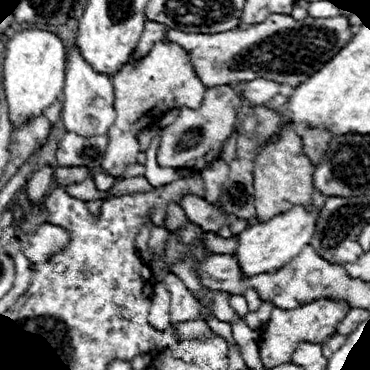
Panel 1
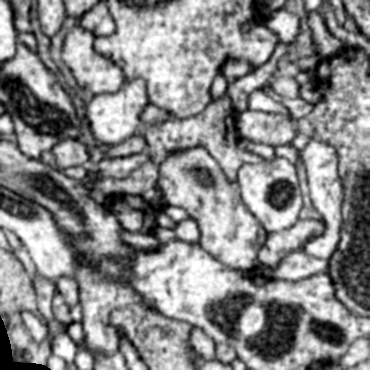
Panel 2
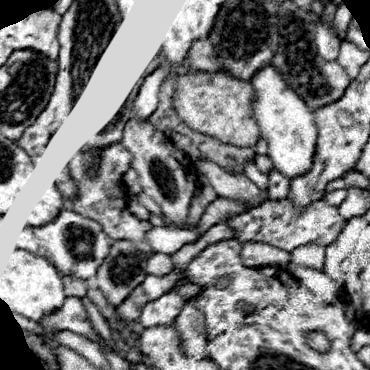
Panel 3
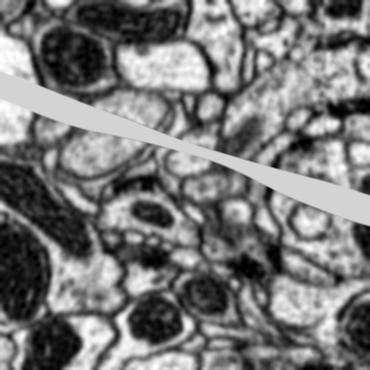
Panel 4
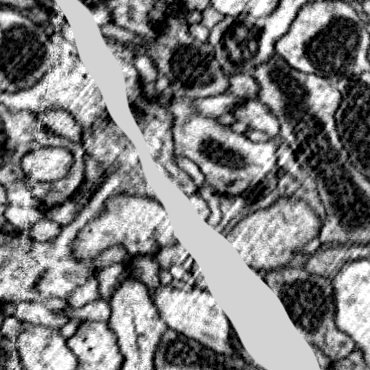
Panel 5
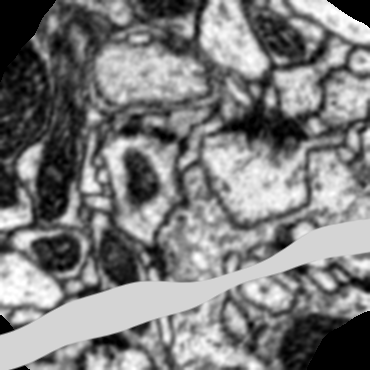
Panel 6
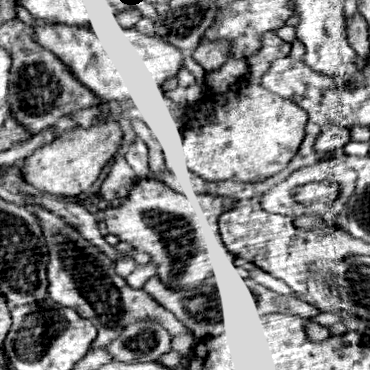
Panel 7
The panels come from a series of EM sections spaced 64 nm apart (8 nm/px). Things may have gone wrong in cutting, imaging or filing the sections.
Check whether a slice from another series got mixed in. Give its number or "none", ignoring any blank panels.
2

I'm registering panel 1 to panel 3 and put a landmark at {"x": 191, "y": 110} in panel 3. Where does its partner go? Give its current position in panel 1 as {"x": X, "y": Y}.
{"x": 264, "y": 142}

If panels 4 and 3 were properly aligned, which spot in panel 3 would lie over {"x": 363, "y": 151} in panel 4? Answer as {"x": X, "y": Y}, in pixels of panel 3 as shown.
{"x": 321, "y": 344}

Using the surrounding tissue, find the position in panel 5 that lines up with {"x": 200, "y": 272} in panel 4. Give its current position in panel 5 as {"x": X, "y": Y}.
{"x": 186, "y": 97}

